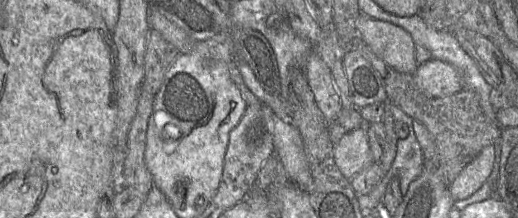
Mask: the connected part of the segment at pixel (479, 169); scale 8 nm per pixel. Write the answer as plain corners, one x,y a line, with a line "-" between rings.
494,144
484,147
448,187
453,202
465,200
486,183
494,164

